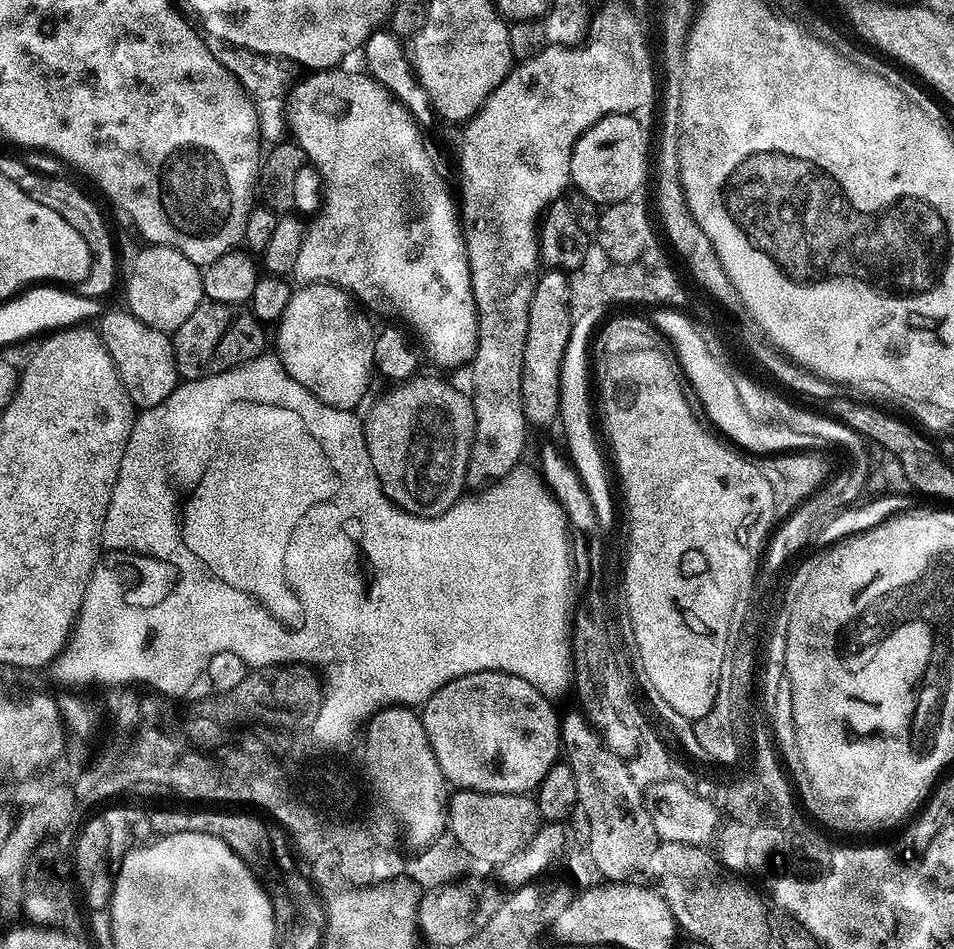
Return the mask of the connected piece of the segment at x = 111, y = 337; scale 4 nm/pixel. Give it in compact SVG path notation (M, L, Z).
M127 310L107 312L99 317L98 331L126 394L137 409L158 406L158 402L170 398L178 383L171 335L154 326L146 326L146 322Z

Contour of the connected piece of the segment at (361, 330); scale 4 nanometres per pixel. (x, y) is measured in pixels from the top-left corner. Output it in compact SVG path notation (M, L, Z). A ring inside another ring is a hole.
M304 284L292 293L289 305L275 325L275 355L280 357L282 366L286 366L286 374L298 382L298 386L306 386L314 398L318 398L326 406L351 412L359 409L364 395L368 392L368 383L374 377L374 327L364 317L365 309L344 289L335 284Z

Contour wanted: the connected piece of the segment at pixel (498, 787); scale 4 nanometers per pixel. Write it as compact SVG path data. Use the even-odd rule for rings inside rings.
M498 670L446 682L422 705L426 738L430 738L430 750L438 758L445 781L473 792L535 793L562 752L560 721L552 704L526 678Z

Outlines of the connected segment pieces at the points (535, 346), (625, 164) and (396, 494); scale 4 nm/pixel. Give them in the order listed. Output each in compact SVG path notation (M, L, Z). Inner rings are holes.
M544 270L537 275L534 298L530 302L530 330L526 330L526 354L522 370L522 406L524 417L529 425L548 424L555 421L559 414L559 371L563 354L570 340L573 320L571 318L571 282L569 273L564 270Z
M635 115L607 116L580 135L572 157L571 183L575 191L581 192L596 205L607 206L622 200L633 199L636 191L650 176L650 154L648 158L648 136Z
M417 374L399 383L394 392L369 410L363 417L366 450L370 450L370 462L387 500L401 512L430 519L440 516L465 495L466 470L470 458L470 446L476 437L476 415L471 399L464 396L452 384L436 376Z

